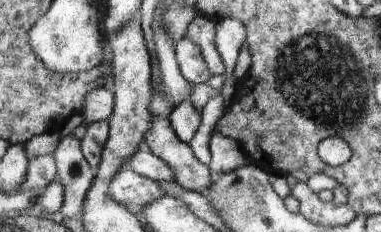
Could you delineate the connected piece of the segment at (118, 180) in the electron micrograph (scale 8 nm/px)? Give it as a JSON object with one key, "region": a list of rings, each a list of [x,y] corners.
{"region":[[[126,166],[112,177],[109,189],[110,198],[122,203],[131,213],[145,208],[162,196],[161,187],[157,182]]]}

